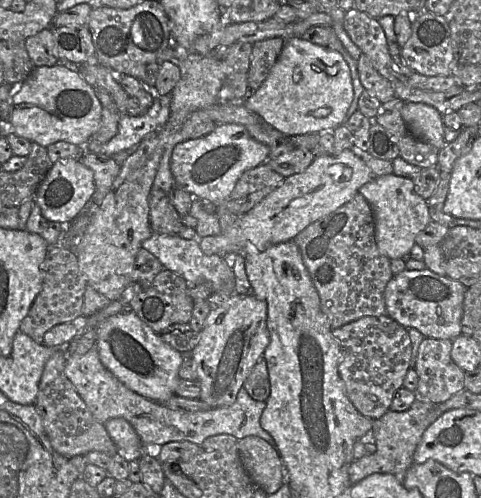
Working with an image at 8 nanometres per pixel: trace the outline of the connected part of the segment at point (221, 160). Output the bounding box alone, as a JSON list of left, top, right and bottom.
[170,124,269,232]

